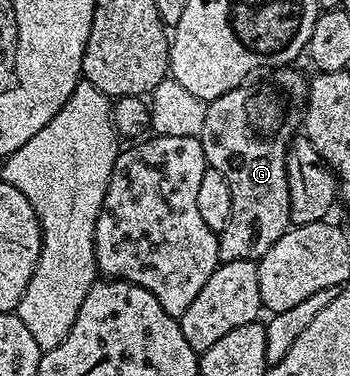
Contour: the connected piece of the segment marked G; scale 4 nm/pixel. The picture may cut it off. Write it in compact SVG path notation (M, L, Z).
M207 122L202 124L199 139L202 150L205 152L208 167L225 176L232 197L232 215L229 216L225 228L219 232L218 258L220 263L239 259L258 261L280 239L291 224L286 151L280 150L277 146L272 150L261 148L256 151L246 149L236 151L223 136L207 134Z

